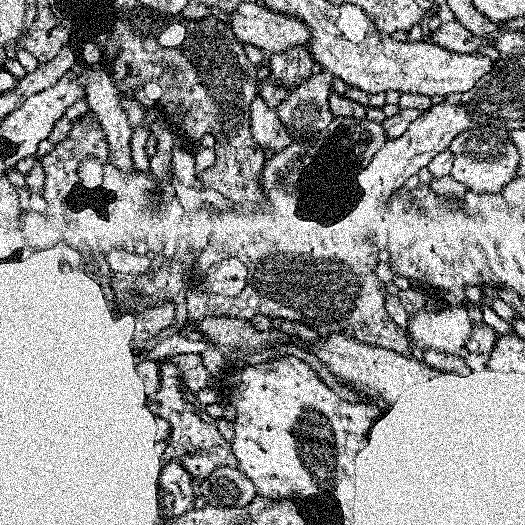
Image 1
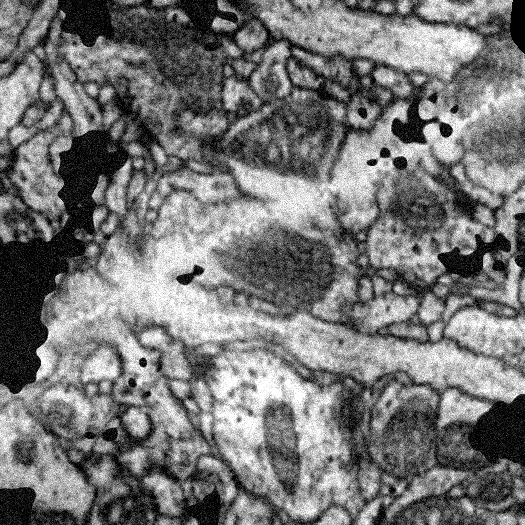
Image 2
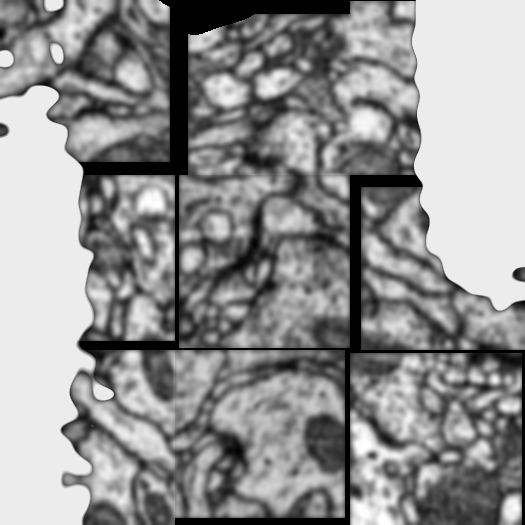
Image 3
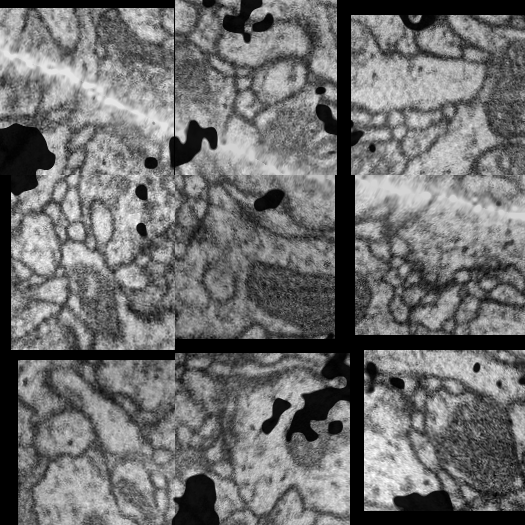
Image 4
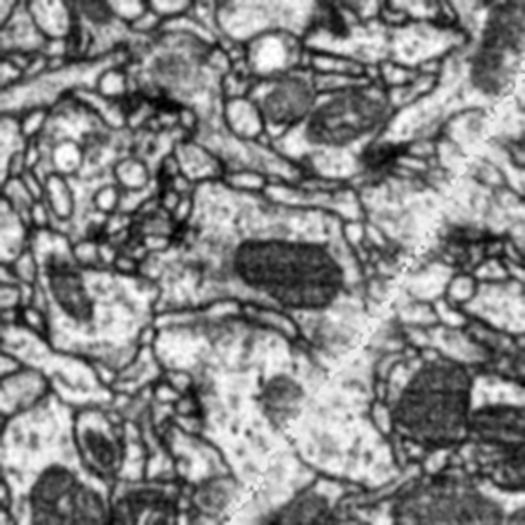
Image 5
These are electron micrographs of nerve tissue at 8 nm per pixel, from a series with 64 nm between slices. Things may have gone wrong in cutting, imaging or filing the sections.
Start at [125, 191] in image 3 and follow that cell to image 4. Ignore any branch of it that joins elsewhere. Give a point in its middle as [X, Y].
[129, 174]

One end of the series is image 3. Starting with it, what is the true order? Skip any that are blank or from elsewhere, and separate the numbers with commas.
3, 5, 4, 1, 2

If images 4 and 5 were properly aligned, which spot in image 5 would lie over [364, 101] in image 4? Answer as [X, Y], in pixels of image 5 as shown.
[343, 56]

